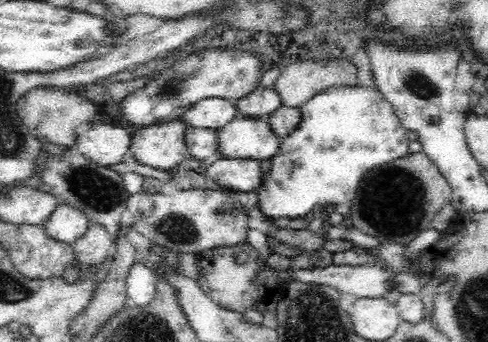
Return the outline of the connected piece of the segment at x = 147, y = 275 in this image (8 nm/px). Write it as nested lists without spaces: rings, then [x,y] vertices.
[[[143,263],[132,264],[126,280],[126,292],[129,303],[136,306],[146,306],[154,298],[156,291],[154,270]]]

